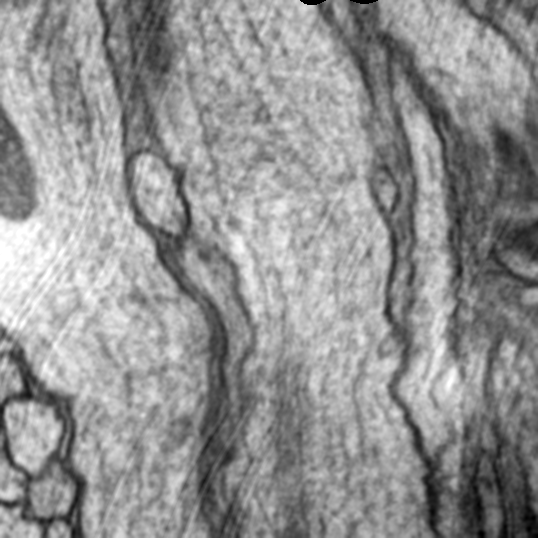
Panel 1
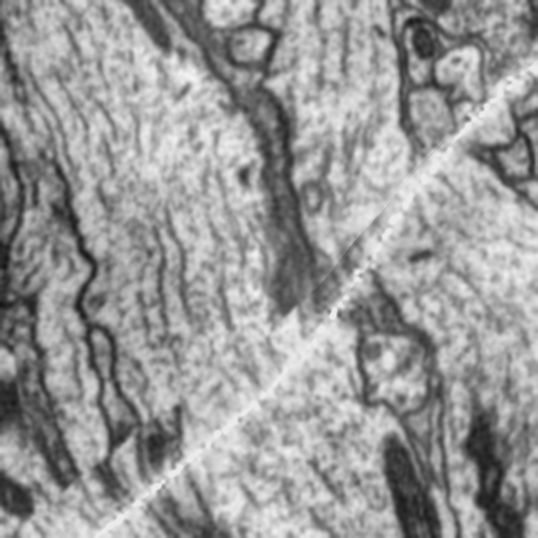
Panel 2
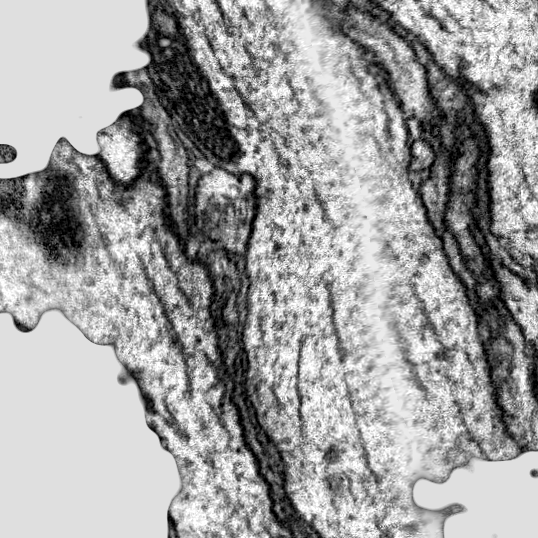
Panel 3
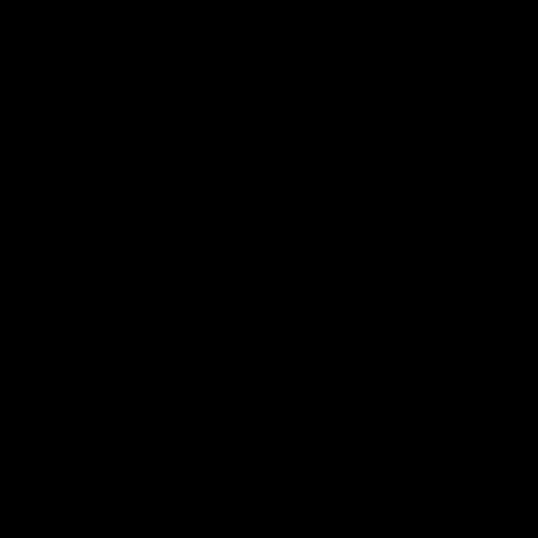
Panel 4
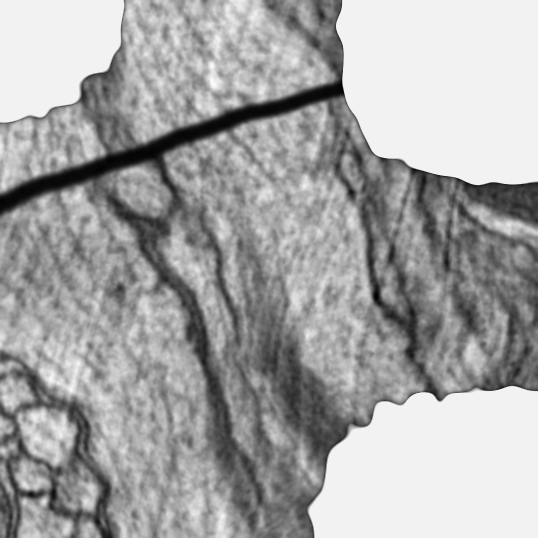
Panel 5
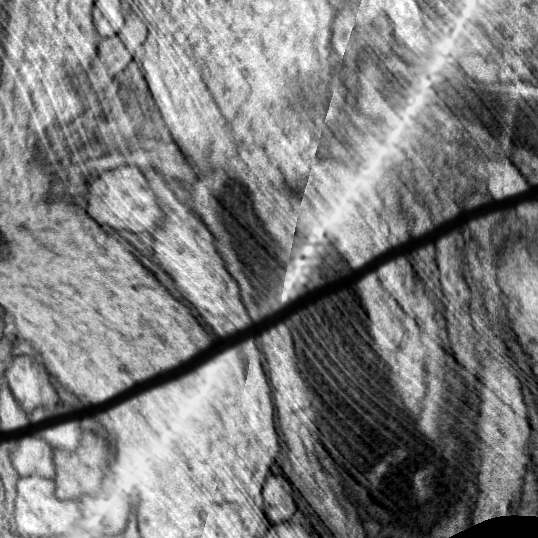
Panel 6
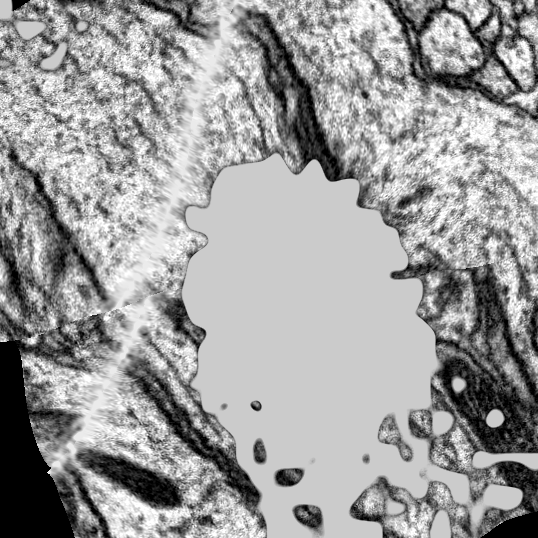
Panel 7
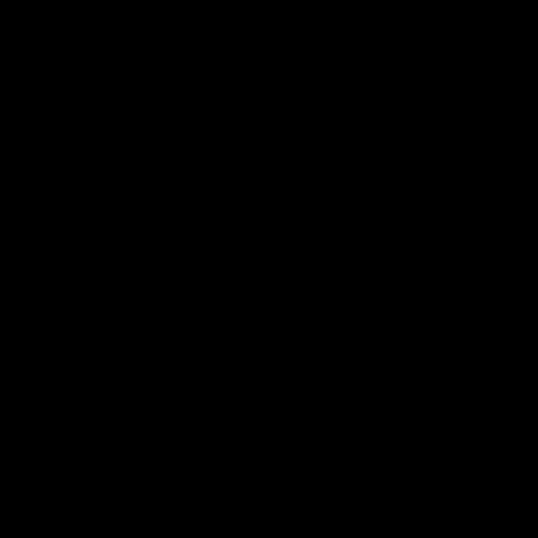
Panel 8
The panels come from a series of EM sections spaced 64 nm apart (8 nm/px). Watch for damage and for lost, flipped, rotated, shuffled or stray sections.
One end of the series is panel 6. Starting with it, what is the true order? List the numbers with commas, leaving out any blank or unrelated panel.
6, 5, 1, 2, 7, 3

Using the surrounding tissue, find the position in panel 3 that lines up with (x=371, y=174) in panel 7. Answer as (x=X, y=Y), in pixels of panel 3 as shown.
(x=211, y=381)

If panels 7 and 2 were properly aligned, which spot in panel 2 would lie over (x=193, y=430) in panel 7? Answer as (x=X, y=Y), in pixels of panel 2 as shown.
(x=66, y=450)

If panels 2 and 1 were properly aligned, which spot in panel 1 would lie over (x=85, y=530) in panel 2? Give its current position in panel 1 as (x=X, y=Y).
(x=466, y=70)

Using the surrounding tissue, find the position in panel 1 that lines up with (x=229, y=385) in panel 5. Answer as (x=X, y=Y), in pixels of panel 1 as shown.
(x=237, y=388)

